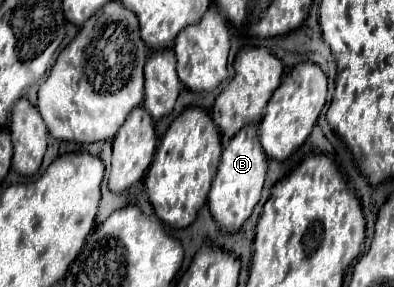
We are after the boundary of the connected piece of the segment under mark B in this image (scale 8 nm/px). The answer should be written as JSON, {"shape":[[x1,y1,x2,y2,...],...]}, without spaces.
{"shape":[[246,124,236,136,232,136,226,142,226,146,222,150,222,160,220,160,218,172,214,176,214,182,212,182,212,188,208,194,210,212,222,230,234,232,250,218,254,206,260,200,264,178,266,178,266,154,260,146,258,126]]}

